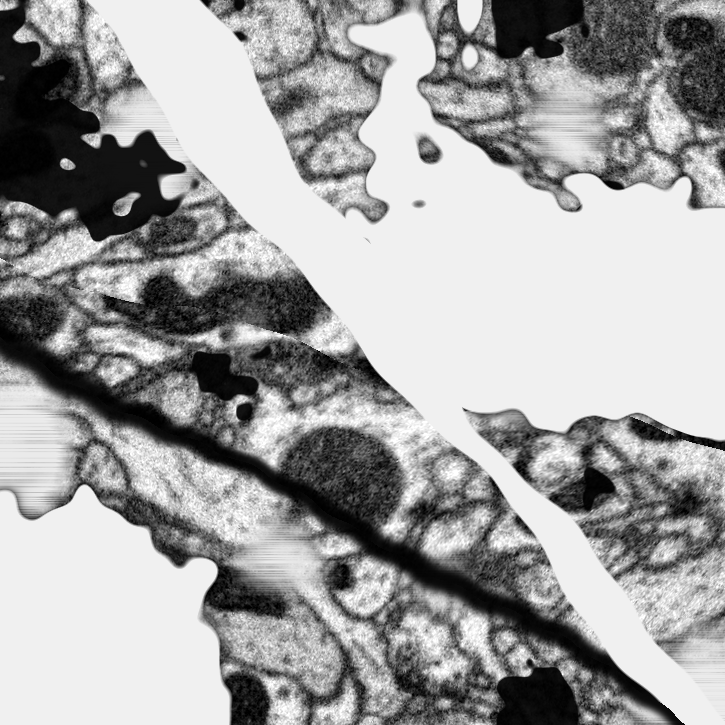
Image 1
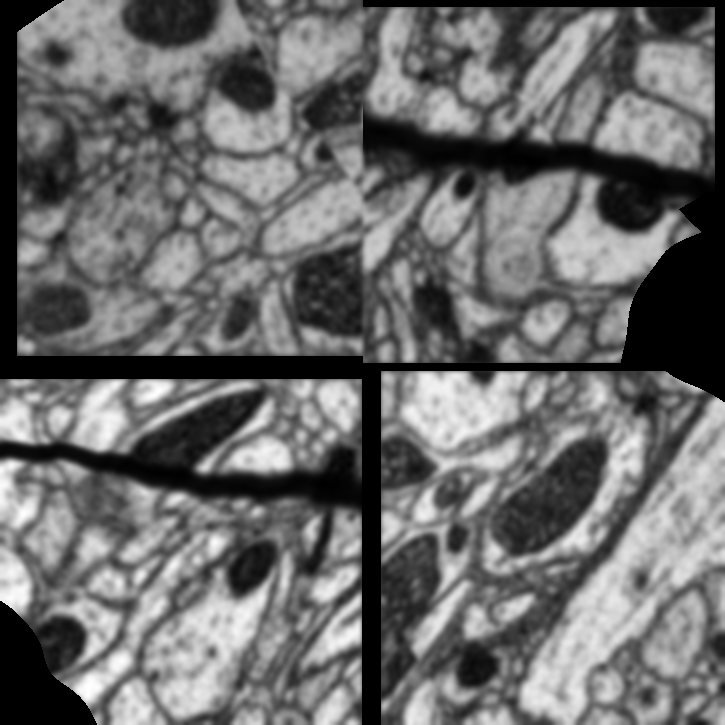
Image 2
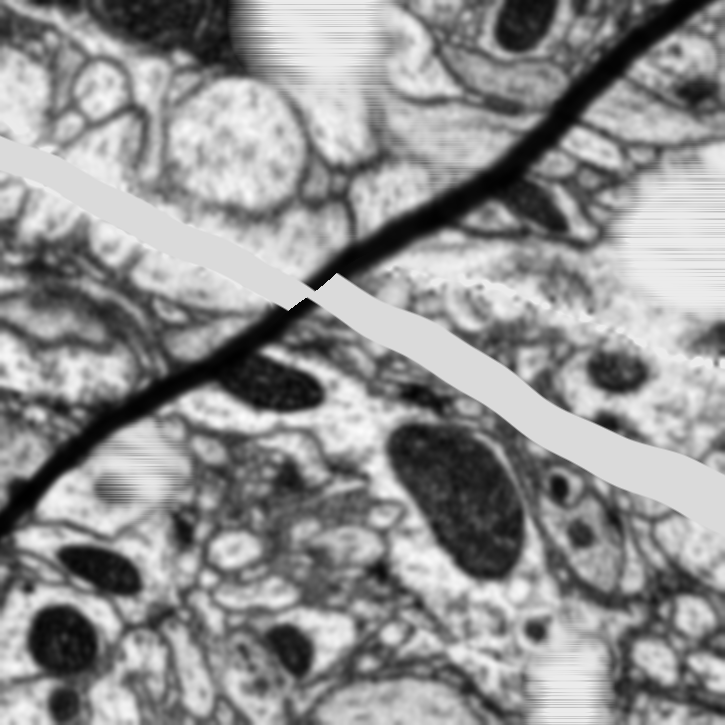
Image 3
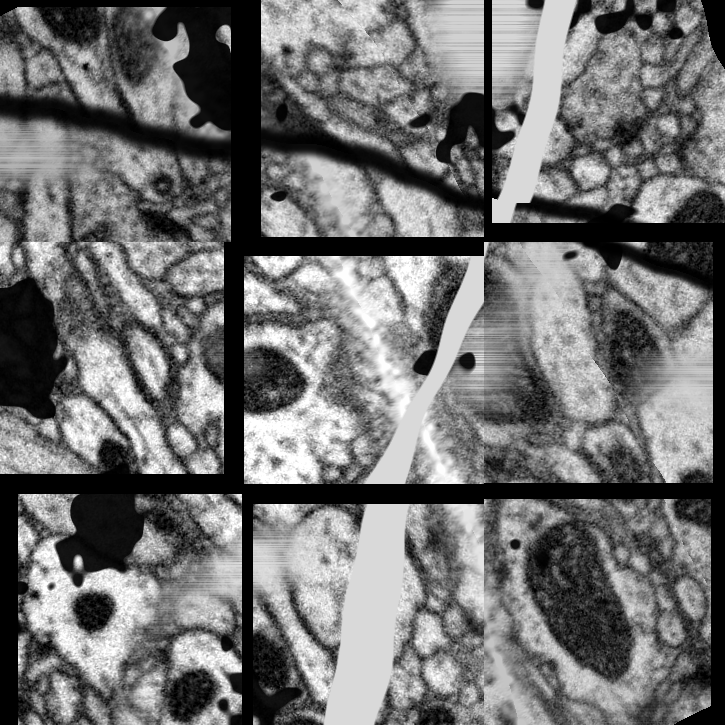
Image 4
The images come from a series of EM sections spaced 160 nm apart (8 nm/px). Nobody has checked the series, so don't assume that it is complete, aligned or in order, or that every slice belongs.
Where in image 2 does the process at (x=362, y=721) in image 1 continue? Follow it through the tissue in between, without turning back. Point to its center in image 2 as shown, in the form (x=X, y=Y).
(x=541, y=324)

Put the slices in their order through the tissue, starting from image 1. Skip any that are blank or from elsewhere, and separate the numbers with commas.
1, 2, 4, 3

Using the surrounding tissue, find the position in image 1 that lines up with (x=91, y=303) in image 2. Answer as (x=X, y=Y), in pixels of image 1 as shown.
(x=565, y=67)

